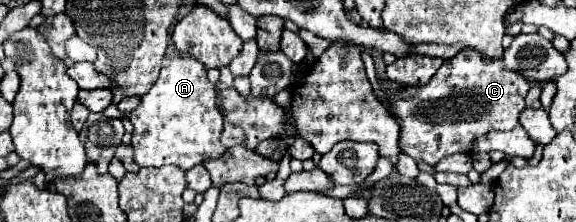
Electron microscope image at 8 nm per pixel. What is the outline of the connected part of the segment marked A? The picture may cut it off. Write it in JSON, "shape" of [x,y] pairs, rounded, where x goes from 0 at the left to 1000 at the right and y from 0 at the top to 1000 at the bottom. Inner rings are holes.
{"shape":[[[337,257],[292,266],[271,374],[222,527],[233,563],[233,725],[243,752],[309,743],[326,770],[354,716],[372,716],[392,680],[378,626],[389,545],[375,482],[372,383],[358,347],[358,302]]]}

